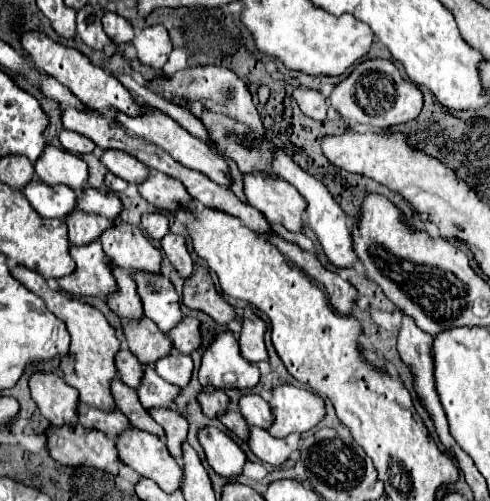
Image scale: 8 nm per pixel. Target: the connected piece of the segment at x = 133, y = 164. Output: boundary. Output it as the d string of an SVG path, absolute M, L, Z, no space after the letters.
M104 150L100 156L100 162L118 178L124 178L130 184L136 184L138 180L144 180L148 176L148 166L144 166L140 160L126 152L114 152L114 150Z

